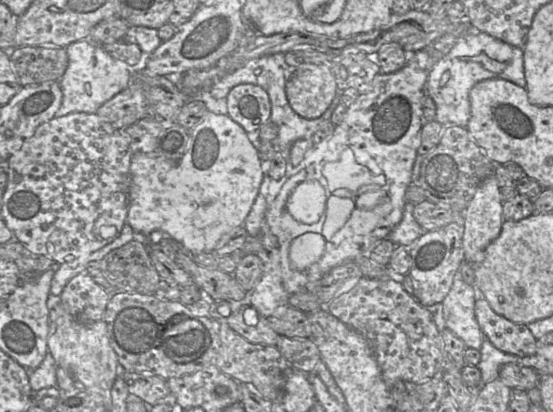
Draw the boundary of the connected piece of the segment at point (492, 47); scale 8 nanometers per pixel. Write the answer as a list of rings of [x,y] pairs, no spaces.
[[[476,31],[476,34],[468,34],[461,38],[450,52],[429,72],[427,80],[427,96],[430,96],[436,105],[435,121],[443,126],[460,126],[466,128],[471,117],[471,105],[469,99],[471,89],[476,83],[493,78],[508,80],[526,89],[524,48],[514,47],[480,31]]]

